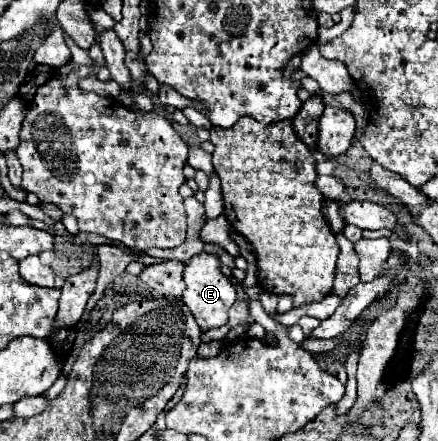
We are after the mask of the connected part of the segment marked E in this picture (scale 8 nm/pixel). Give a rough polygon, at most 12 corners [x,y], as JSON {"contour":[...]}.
{"contour":[[216,254],[186,262],[182,302],[200,330],[228,322],[236,286]]}

